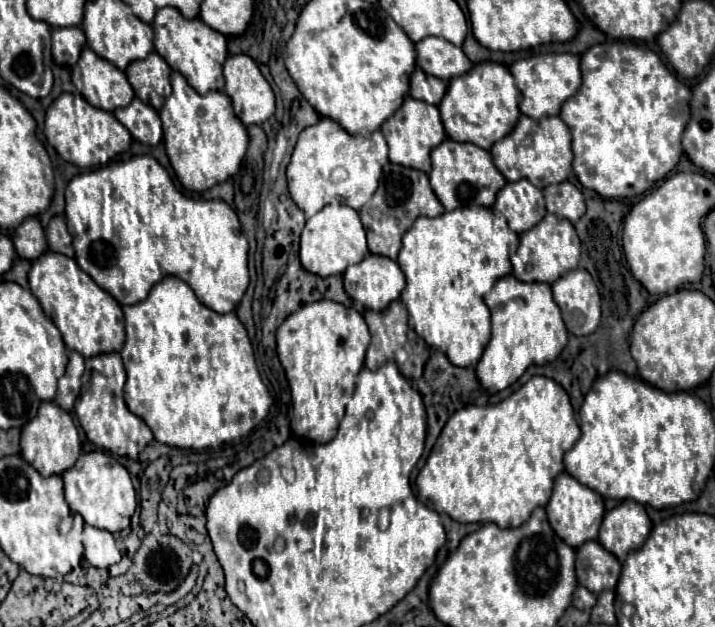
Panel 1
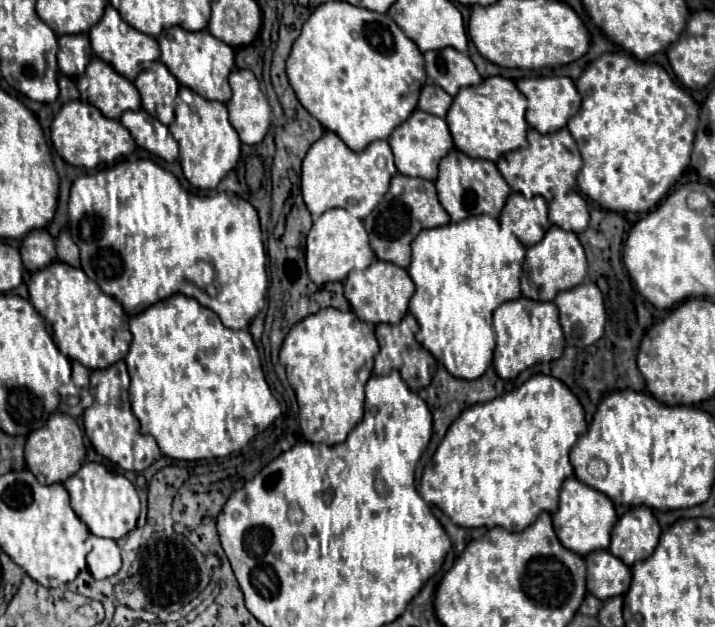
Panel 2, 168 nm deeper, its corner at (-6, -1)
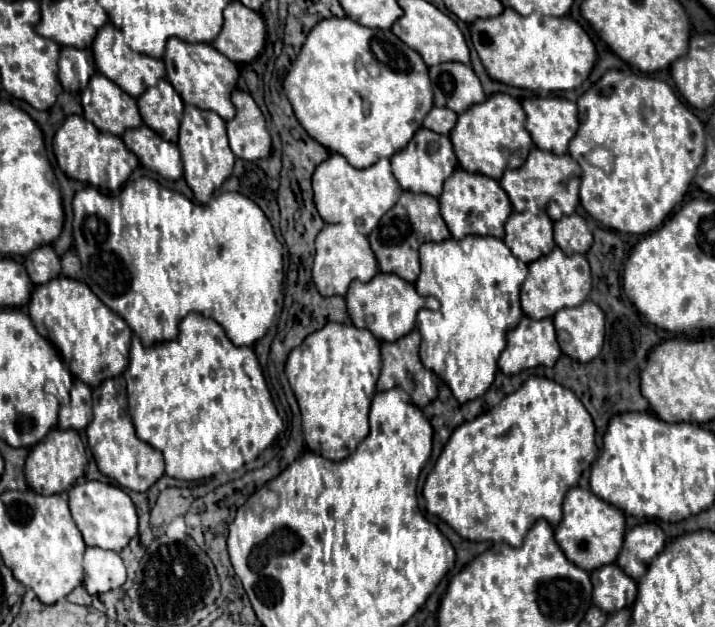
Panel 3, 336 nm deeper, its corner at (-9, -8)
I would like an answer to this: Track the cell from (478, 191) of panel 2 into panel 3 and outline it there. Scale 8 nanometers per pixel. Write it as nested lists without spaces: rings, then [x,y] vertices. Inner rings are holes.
[[[455,168],[451,178],[447,178],[443,194],[439,196],[439,204],[441,204],[441,216],[455,240],[465,236],[503,238],[503,226],[513,212],[511,202],[497,180],[481,174],[471,174],[463,168]]]

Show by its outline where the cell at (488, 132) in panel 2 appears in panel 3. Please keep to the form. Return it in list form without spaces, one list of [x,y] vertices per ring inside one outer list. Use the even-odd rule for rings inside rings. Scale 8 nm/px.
[[[493,94],[485,102],[475,104],[459,114],[459,120],[451,132],[459,166],[471,174],[483,174],[493,180],[501,180],[505,170],[523,166],[533,144],[525,130],[525,120],[527,116],[521,104],[507,94]]]

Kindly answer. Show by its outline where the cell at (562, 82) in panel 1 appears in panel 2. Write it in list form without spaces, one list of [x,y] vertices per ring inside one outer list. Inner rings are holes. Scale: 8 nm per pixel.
[[[524,77],[516,81],[516,87],[522,91],[526,97],[526,119],[530,127],[534,127],[540,133],[548,131],[558,131],[560,127],[566,125],[566,121],[576,115],[580,109],[580,93],[576,89],[576,83],[570,77]]]

